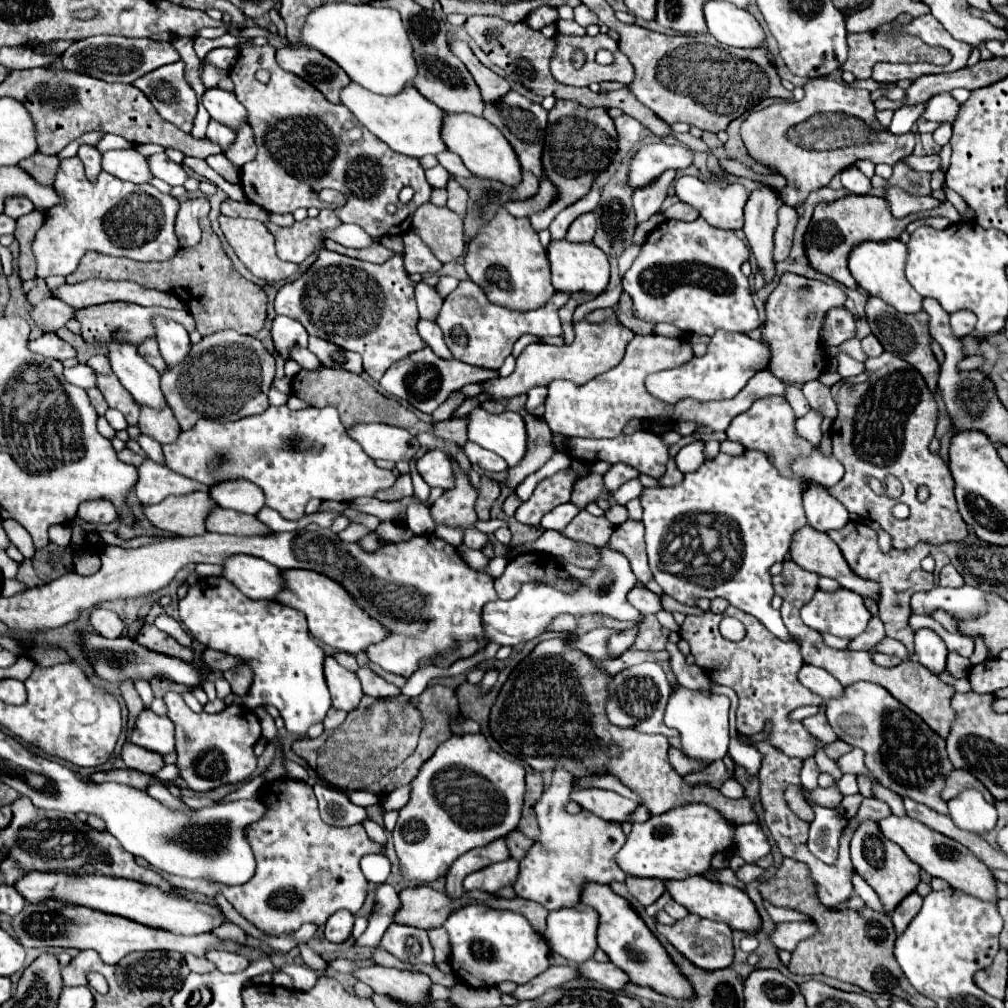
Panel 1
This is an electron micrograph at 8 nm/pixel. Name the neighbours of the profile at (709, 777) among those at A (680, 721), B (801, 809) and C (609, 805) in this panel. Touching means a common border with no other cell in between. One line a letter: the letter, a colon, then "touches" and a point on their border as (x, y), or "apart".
A: touches (715, 761)
B: apart
C: apart

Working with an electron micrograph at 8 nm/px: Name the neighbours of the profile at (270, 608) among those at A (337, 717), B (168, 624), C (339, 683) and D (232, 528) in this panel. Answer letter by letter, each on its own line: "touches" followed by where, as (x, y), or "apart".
A: touches (326, 714)
B: touches (185, 628)
C: touches (326, 681)
D: apart

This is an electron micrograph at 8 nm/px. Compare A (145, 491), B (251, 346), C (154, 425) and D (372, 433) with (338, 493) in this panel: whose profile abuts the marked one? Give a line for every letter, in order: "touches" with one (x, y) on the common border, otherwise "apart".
A: touches (178, 473)
B: touches (223, 422)
C: touches (174, 441)
D: touches (359, 445)

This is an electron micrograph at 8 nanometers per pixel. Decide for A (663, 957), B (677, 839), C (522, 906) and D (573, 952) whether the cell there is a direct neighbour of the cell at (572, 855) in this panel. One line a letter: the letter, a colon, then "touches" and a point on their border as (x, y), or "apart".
A: touches (591, 882)
B: touches (616, 855)
C: touches (535, 901)
D: touches (564, 906)

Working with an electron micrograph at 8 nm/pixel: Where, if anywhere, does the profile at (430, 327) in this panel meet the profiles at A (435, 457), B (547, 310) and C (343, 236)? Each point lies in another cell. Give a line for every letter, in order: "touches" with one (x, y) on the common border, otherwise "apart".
A: apart
B: touches (444, 339)
C: apart

